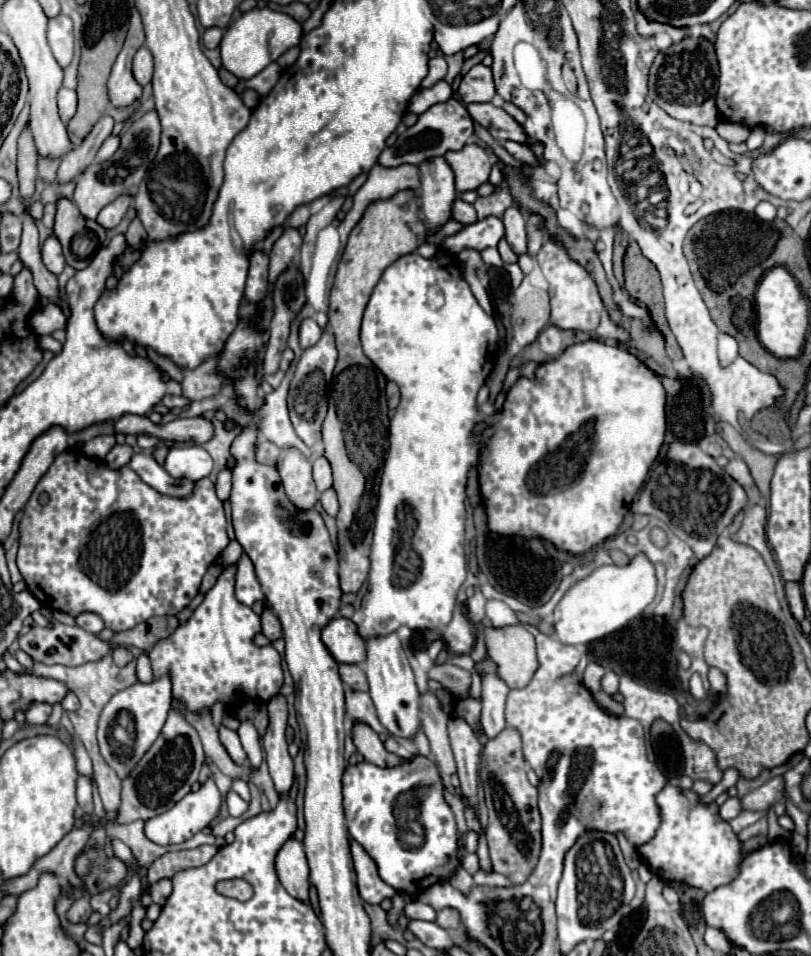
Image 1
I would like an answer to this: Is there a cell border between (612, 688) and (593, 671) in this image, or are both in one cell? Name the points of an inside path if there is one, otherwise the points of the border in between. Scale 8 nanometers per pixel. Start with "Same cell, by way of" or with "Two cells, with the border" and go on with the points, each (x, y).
Two cells, with the border (602, 691), (601, 681), (602, 678), (604, 678), (604, 676), (607, 674), (607, 671), (609, 669)

